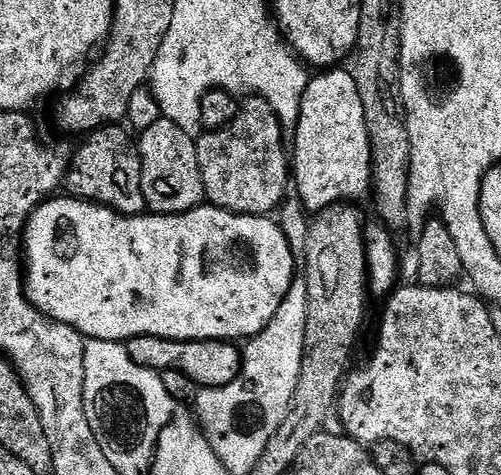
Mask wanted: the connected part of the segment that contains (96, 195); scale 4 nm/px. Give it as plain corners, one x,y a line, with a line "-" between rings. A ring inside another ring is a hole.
114,130
91,132
68,160
64,188
75,200
91,200
122,216
141,216
147,211
144,194
140,190
140,168
135,149
118,141

